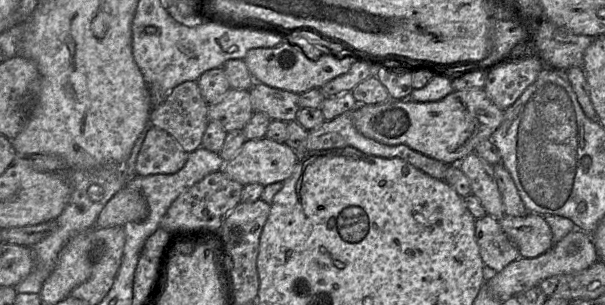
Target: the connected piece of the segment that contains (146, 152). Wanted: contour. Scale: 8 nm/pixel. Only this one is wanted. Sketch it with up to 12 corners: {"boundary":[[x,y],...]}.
{"boundary":[[151,126],[136,175],[173,174],[189,153]]}

